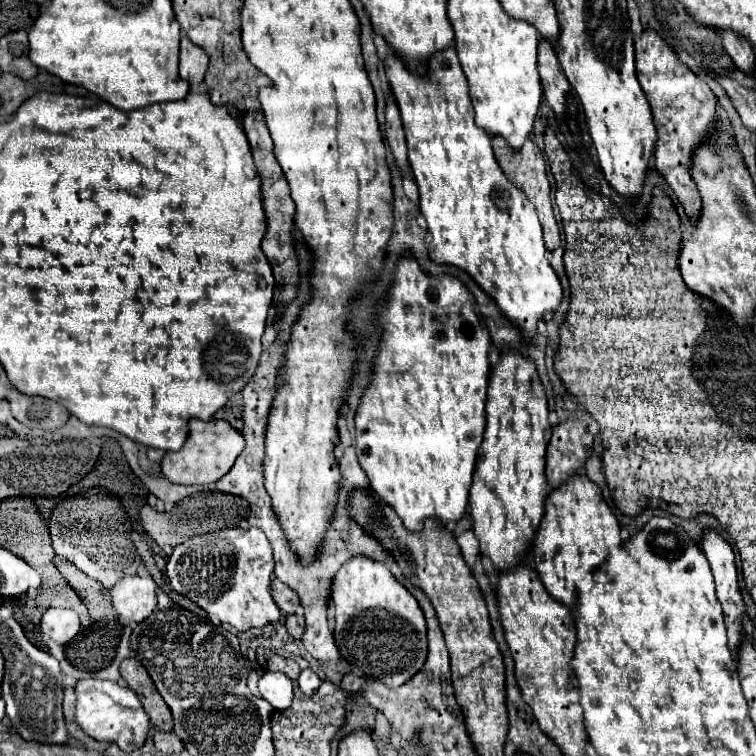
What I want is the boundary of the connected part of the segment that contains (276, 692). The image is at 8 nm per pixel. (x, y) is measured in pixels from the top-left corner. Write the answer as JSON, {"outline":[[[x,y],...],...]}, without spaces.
{"outline":[[[264,673],[258,681],[262,699],[266,699],[274,709],[288,709],[292,703],[292,681],[284,673]]]}

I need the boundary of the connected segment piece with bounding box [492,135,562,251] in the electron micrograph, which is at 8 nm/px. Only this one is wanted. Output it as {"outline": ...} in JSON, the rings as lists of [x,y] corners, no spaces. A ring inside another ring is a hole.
{"outline":[[[494,135],[492,137],[492,147],[494,147],[494,155],[502,167],[502,171],[506,173],[506,177],[522,191],[526,191],[526,195],[530,197],[530,201],[536,205],[538,209],[538,217],[540,217],[540,223],[542,223],[542,229],[544,229],[544,241],[546,241],[546,247],[550,251],[558,249],[562,245],[560,241],[560,229],[558,229],[558,223],[554,219],[554,211],[552,211],[552,199],[550,199],[550,183],[548,183],[548,177],[546,177],[546,163],[544,163],[544,157],[542,157],[542,151],[538,149],[538,145],[534,145],[532,139],[526,139],[526,143],[518,149],[518,151],[512,151],[512,147],[500,137],[500,135]]]}

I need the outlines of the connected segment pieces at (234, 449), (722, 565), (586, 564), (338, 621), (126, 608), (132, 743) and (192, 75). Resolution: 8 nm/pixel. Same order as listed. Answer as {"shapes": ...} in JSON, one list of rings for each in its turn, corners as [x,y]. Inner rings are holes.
{"shapes":[[[[190,419],[190,433],[188,441],[180,451],[170,451],[162,459],[162,473],[166,479],[178,485],[196,485],[196,483],[214,483],[222,475],[230,471],[234,465],[236,457],[244,449],[244,439],[242,435],[228,425],[228,421],[222,419],[212,419],[212,421],[200,421],[200,419]]],[[[710,527],[702,529],[698,547],[702,549],[702,553],[706,555],[706,559],[710,563],[710,569],[712,569],[712,575],[714,575],[714,583],[716,583],[716,597],[718,597],[722,609],[724,609],[724,623],[726,623],[726,629],[728,629],[728,647],[736,655],[740,639],[742,639],[742,625],[740,625],[740,621],[742,621],[742,615],[744,615],[744,601],[742,601],[740,587],[738,587],[738,581],[736,581],[734,551],[732,551],[730,543],[716,529],[710,529]]],[[[576,473],[546,497],[544,517],[534,533],[532,563],[548,593],[572,607],[576,599],[576,581],[584,573],[600,567],[606,561],[606,553],[620,545],[620,527],[616,515],[602,497],[602,489],[586,475]]],[[[360,555],[344,563],[334,577],[332,605],[334,643],[356,675],[372,677],[386,687],[400,687],[424,667],[428,657],[424,613],[382,563]]],[[[124,577],[112,587],[112,605],[122,619],[142,623],[156,609],[156,591],[152,577]]],[[[82,679],[74,687],[76,691],[76,723],[78,727],[96,741],[116,743],[122,751],[132,753],[140,749],[148,737],[150,721],[138,699],[138,695],[122,683]]],[[[186,35],[180,43],[180,77],[190,85],[200,85],[208,69],[208,55],[194,45]]]]}

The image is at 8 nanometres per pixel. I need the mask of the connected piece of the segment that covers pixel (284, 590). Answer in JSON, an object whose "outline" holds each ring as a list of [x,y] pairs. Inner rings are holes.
{"outline":[[[276,577],[272,579],[272,597],[278,603],[278,607],[282,609],[282,613],[286,613],[286,615],[294,615],[296,613],[298,603],[300,603],[298,595],[290,587],[280,583]]]}

